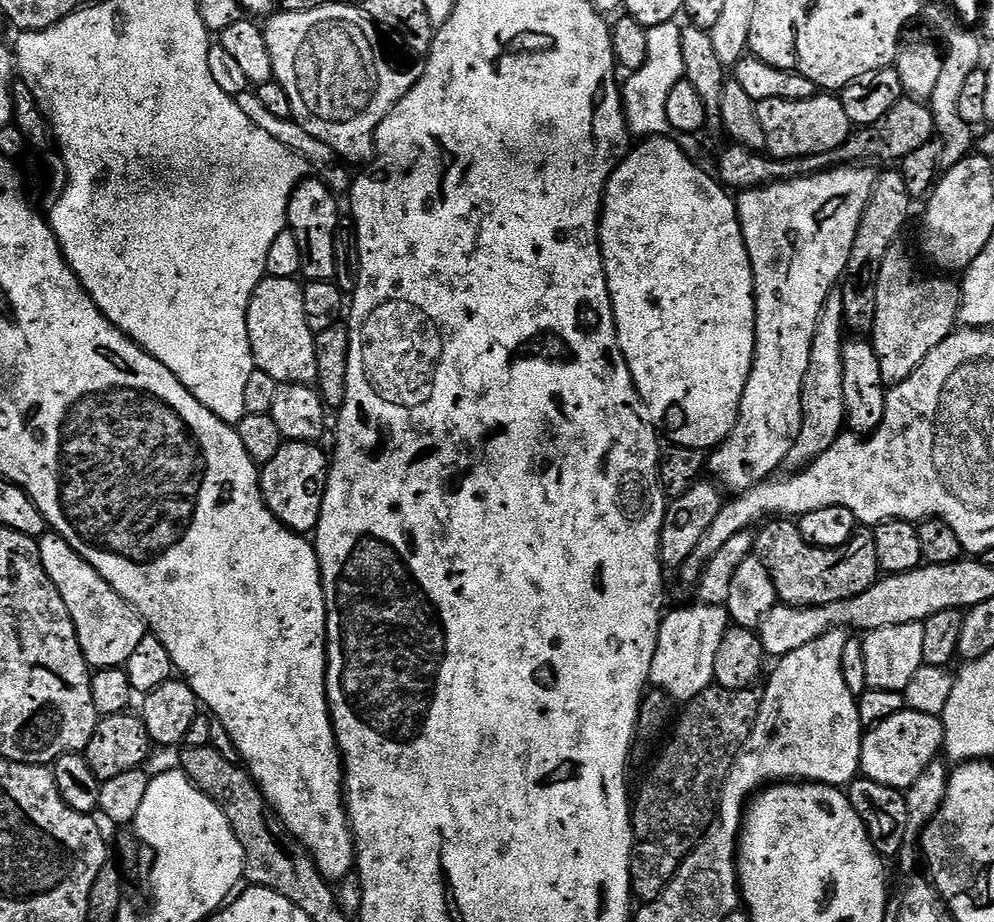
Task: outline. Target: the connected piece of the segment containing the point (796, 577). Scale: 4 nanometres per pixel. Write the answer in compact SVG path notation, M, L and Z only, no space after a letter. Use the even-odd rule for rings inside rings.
M788 518L769 519L759 531L755 533L754 552L766 570L770 570L770 578L781 605L808 608L842 602L843 599L852 599L870 590L881 575L875 538L871 531L861 531L841 548L819 548L806 542L799 527Z

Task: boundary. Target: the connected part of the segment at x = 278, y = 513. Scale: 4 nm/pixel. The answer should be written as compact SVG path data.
M289 440L282 444L274 458L262 465L260 489L266 506L285 528L297 534L315 533L322 514L322 502L328 489L330 456L320 447L319 443Z

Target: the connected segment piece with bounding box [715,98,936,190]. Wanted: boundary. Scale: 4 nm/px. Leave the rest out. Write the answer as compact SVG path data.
M915 98L901 99L896 104L890 114L886 114L878 122L867 126L860 126L855 129L856 133L849 135L845 139L844 145L835 148L832 152L823 152L817 156L801 156L798 160L778 160L767 154L753 154L748 148L743 148L740 144L732 144L720 156L715 171L718 173L718 179L725 188L729 190L743 190L746 188L762 188L766 184L775 184L777 180L791 180L797 176L811 176L814 172L823 172L833 165L836 166L877 166L876 164L884 164L880 166L888 166L893 162L899 162L906 158L906 154L910 154L914 150L918 150L918 146L926 146L933 143L936 136L936 123L932 117L931 107L925 106L921 101Z

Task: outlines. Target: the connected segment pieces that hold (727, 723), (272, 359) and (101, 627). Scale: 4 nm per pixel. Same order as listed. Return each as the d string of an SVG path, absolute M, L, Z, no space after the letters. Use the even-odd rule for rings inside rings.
M713 686L693 700L683 705L684 713L675 721L671 729L672 737L668 745L660 752L656 765L652 768L652 776L644 780L640 788L640 801L635 801L632 809L632 895L641 905L657 900L666 890L666 886L676 877L676 871L698 842L708 832L716 818L720 802L720 791L734 766L736 757L744 748L746 738L750 738L750 730L756 725L760 709L759 691L752 688L742 689L735 694L724 688Z
M265 275L250 298L246 326L257 369L270 374L279 385L315 385L318 378L316 333L306 318L304 290L299 279Z
M48 530L38 540L42 566L54 582L58 594L62 594L62 602L66 602L66 610L70 610L70 618L74 622L74 630L78 634L78 646L84 655L89 669L124 668L130 654L138 642L146 634L144 619L70 546L55 532Z

